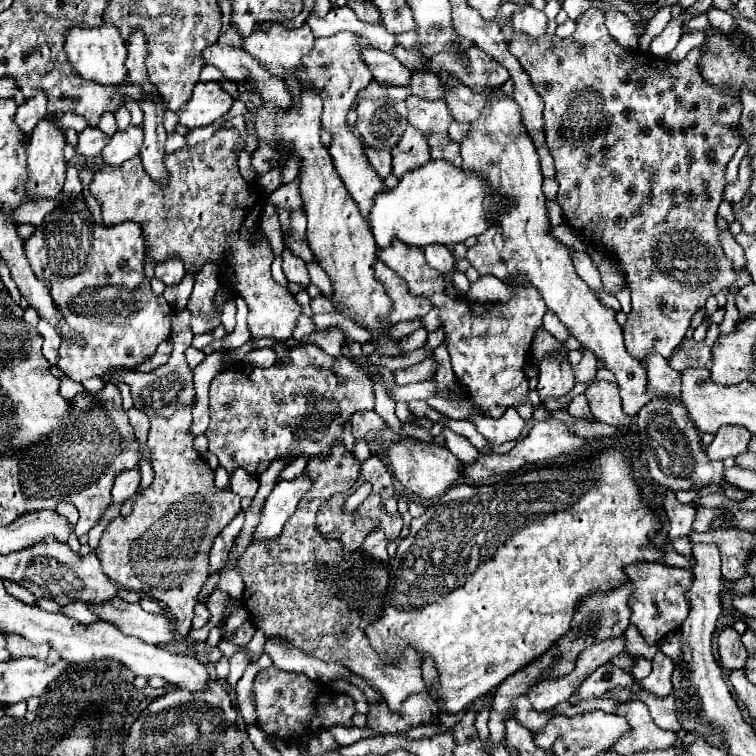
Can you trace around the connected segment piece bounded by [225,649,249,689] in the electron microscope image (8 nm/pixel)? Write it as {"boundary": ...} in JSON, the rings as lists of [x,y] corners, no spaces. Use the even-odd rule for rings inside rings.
{"boundary":[[[239,649],[239,651],[229,659],[229,663],[231,663],[231,671],[229,671],[229,675],[227,675],[225,681],[227,681],[227,685],[229,685],[231,689],[235,689],[235,685],[237,685],[237,681],[241,679],[245,667],[249,665],[247,651],[245,651],[245,649]]]}

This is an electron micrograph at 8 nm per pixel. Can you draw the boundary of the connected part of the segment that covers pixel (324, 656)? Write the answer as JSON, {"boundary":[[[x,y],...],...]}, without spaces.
{"boundary":[[[341,441],[333,445],[333,453],[327,455],[327,459],[309,459],[307,469],[311,471],[313,487],[301,499],[285,531],[281,531],[277,539],[265,541],[265,547],[253,539],[237,561],[245,583],[241,603],[267,639],[277,637],[285,645],[325,663],[349,663],[351,673],[363,677],[365,683],[385,699],[389,711],[399,711],[405,697],[425,693],[427,685],[421,679],[421,661],[413,647],[403,649],[399,663],[387,665],[381,663],[377,651],[369,647],[369,639],[365,637],[365,627],[383,615],[389,565],[367,557],[361,549],[349,555],[337,539],[321,537],[315,525],[319,505],[335,491],[353,487],[359,477],[359,467],[361,463],[349,455]]]}

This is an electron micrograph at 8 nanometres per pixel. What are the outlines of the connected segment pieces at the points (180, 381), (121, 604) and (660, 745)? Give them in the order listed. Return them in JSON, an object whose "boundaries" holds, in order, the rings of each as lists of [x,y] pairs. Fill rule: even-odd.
{"boundaries":[[[[188,309],[175,313],[172,319],[171,341],[173,341],[173,351],[169,355],[169,361],[161,367],[157,367],[151,373],[141,373],[141,371],[119,371],[117,375],[111,377],[111,383],[121,385],[127,383],[133,393],[135,407],[143,409],[147,417],[169,417],[181,407],[193,407],[195,405],[195,387],[193,387],[193,371],[185,361],[185,349],[191,345],[191,327],[189,326],[191,313]]],[[[113,599],[111,603],[105,603],[101,607],[91,609],[99,615],[99,619],[105,619],[113,623],[117,629],[121,629],[125,635],[139,637],[145,643],[167,647],[175,643],[175,625],[165,615],[153,615],[141,609],[139,603],[131,605],[121,599]]],[[[621,703],[617,707],[617,715],[623,715],[631,725],[631,733],[621,737],[613,745],[613,749],[619,755],[631,755],[631,753],[653,751],[653,749],[667,749],[677,739],[675,733],[663,731],[653,723],[645,703]]]]}

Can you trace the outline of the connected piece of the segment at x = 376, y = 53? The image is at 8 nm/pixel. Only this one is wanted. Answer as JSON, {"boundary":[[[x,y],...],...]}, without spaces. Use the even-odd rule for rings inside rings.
{"boundary":[[[365,47],[363,59],[369,65],[373,79],[381,85],[409,85],[411,73],[401,67],[401,61],[395,55],[383,53],[373,47]]]}

